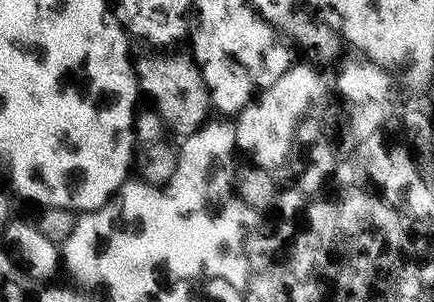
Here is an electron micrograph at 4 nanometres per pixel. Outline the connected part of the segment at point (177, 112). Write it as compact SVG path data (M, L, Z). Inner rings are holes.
M150 53L134 63L134 76L138 78L138 89L143 96L150 98L149 106L162 119L167 132L175 131L178 137L191 135L207 122L211 114L210 90L202 76L202 70L189 54Z

